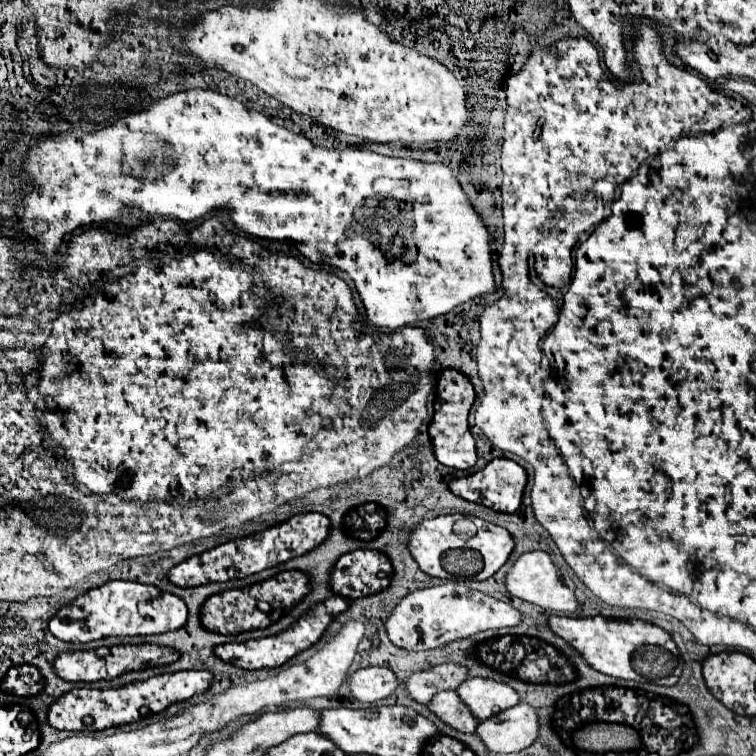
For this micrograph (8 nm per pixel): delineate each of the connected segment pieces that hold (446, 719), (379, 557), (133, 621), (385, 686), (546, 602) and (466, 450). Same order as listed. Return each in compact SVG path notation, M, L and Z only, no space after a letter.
M455 691L437 693L427 703L427 707L443 723L447 723L449 727L453 727L461 733L475 733L475 727L479 725L479 721L471 715L471 711L467 711L467 707L463 707L463 701L459 699L459 695L455 695Z
M371 549L345 553L331 569L331 591L345 599L357 599L383 591L391 579L391 561L387 555Z
M109 581L59 609L49 621L49 631L61 641L87 643L113 635L165 633L183 627L183 623L187 623L187 605L183 599L153 585L141 585L135 581Z
M387 667L357 669L349 679L349 691L361 703L375 703L383 697L389 697L395 689L395 675Z
M529 551L523 553L509 569L509 573L505 575L505 587L509 591L511 597L529 601L533 605L539 605L543 609L553 609L553 611L575 611L577 609L577 599L573 595L573 591L561 581L559 569L553 565L551 557L545 551Z
M443 369L437 377L437 391L435 391L435 405L433 405L433 419L429 423L429 437L433 443L433 455L441 465L455 467L455 469L469 469L477 461L475 453L475 441L469 431L467 415L475 401L475 391L471 381L455 371L455 369Z

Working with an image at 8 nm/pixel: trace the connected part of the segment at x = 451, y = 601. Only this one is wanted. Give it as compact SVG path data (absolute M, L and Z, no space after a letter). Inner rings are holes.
M447 581L437 587L417 589L403 597L385 621L385 631L393 645L405 651L425 651L447 645L451 641L471 637L485 629L501 629L519 625L521 613L509 603L487 597L469 589L463 581Z

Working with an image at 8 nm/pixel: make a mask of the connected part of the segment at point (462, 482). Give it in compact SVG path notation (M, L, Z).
M493 459L473 475L451 479L449 489L453 491L453 495L457 495L465 501L491 507L493 511L499 511L499 513L515 513L521 505L521 495L523 495L525 483L527 483L527 473L521 465L517 465L511 459Z

